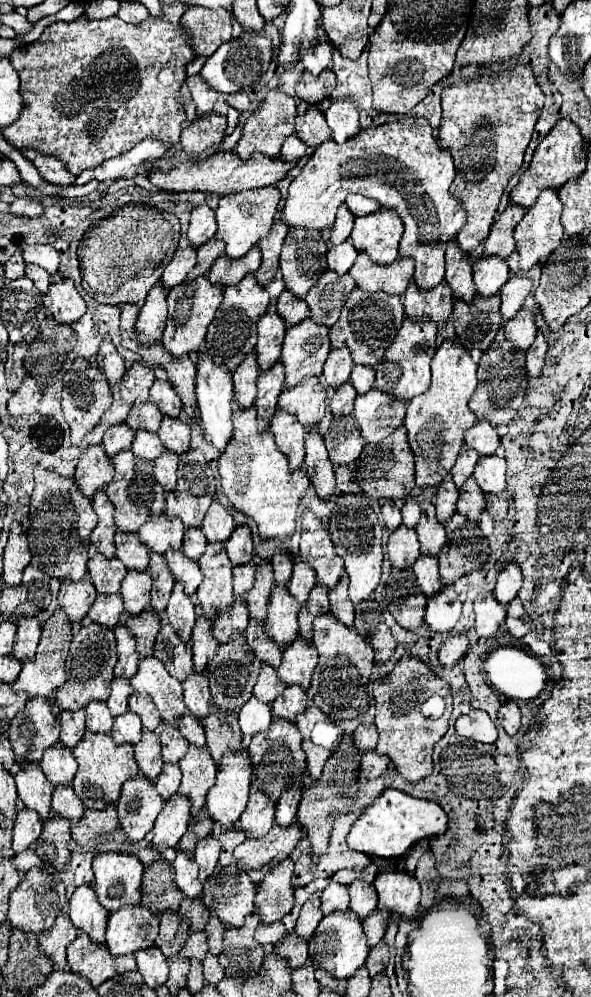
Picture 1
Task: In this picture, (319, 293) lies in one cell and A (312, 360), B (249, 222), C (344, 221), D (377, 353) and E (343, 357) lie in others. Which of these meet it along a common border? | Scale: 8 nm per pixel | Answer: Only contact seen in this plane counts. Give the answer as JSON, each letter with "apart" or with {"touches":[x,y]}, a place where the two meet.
{"A":{"touches":[318,324]},"B":"apart","C":"apart","D":{"touches":[342,307]},"E":"apart"}

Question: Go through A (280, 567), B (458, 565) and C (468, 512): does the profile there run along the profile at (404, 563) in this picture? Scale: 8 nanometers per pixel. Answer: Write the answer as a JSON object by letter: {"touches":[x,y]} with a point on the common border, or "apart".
{"A":"apart","B":"apart","C":"apart"}

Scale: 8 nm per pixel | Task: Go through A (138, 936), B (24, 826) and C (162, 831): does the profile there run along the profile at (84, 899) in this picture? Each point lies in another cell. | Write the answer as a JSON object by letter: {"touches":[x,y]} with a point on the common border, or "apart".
{"A":{"touches":[106,927]},"B":"apart","C":"apart"}

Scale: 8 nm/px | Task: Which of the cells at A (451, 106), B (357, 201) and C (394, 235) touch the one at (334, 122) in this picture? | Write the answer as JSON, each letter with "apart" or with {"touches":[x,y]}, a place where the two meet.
{"A":"apart","B":"apart","C":"apart"}

